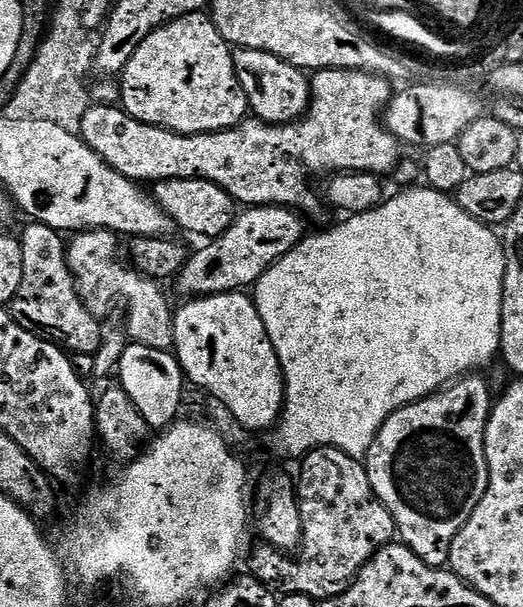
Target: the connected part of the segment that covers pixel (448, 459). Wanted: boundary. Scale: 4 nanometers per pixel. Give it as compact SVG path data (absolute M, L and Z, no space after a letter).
M481 376L458 378L436 394L396 410L381 425L381 431L363 459L373 495L383 504L383 508L387 508L387 512L391 512L400 541L429 566L441 568L448 563L449 549L455 536L459 536L463 524L471 520L471 512L479 508L479 500L483 500L483 492L487 492L489 473L485 429L494 399L489 398L488 384L477 377Z

